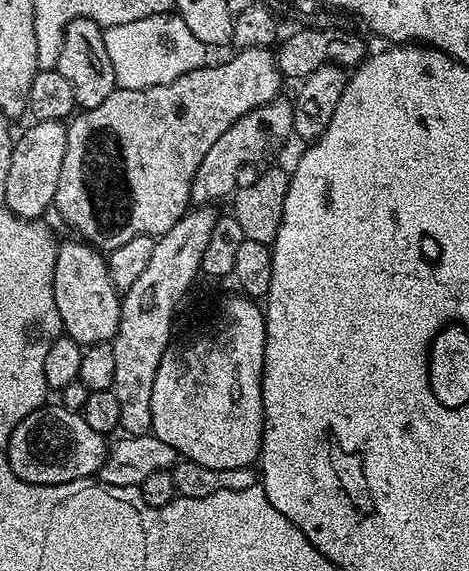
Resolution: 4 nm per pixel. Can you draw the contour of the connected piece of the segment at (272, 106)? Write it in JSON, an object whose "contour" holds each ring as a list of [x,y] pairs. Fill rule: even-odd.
{"contour":[[[284,97],[263,103],[238,121],[234,121],[234,125],[230,125],[230,129],[226,129],[226,133],[222,133],[222,137],[218,137],[214,145],[210,145],[210,153],[202,157],[202,165],[198,165],[198,171],[192,178],[191,202],[204,205],[209,201],[216,201],[212,199],[222,198],[223,195],[231,196],[238,187],[236,178],[247,163],[256,163],[259,159],[266,158],[275,147],[280,147],[287,139],[293,138],[293,121],[292,104],[287,98],[284,100]]]}

